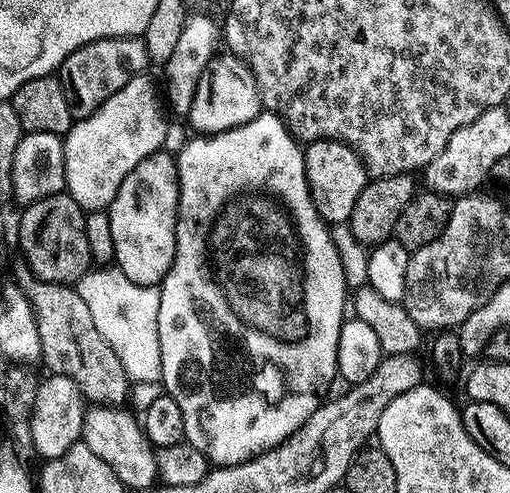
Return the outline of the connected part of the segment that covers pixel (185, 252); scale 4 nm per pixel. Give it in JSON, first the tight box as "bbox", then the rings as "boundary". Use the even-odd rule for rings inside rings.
{"bbox":[158,113,348,467],"boundary":[[[259,113],[255,119],[239,127],[221,131],[218,135],[194,138],[187,141],[176,155],[178,185],[180,188],[180,218],[176,225],[176,253],[174,254],[174,260],[170,266],[170,272],[168,272],[166,278],[160,284],[160,317],[158,318],[160,357],[162,358],[162,377],[160,382],[165,388],[165,394],[171,395],[176,401],[176,405],[180,405],[180,413],[184,413],[185,442],[192,444],[196,449],[200,449],[200,453],[205,455],[211,464],[219,467],[231,467],[237,463],[249,463],[250,460],[257,458],[258,455],[263,455],[266,451],[279,447],[286,438],[292,433],[299,431],[306,424],[308,417],[312,417],[312,413],[316,413],[316,409],[320,405],[318,395],[324,394],[329,389],[330,382],[336,379],[338,375],[338,342],[340,341],[340,329],[348,315],[348,291],[346,295],[348,282],[345,270],[342,268],[340,253],[337,251],[337,245],[331,236],[331,228],[319,217],[316,205],[310,196],[310,186],[306,180],[306,156],[303,148],[300,146],[299,140],[295,139],[290,131],[287,130],[286,124],[282,122],[279,116]]]}

